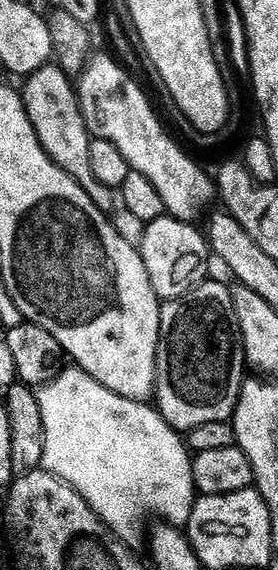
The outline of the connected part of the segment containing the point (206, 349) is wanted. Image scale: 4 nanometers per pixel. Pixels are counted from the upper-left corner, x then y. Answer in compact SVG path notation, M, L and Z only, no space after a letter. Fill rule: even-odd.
M208 279L203 282L202 285L199 285L194 289L192 293L187 293L184 297L179 297L176 301L163 301L161 308L159 310L159 354L157 355L157 363L155 364L155 395L154 400L157 402L157 408L160 415L165 418L165 420L170 423L173 428L179 430L180 434L187 435L187 432L190 429L199 429L202 425L215 425L218 421L227 421L230 422L232 418L235 416L235 408L237 407L237 399L241 395L241 387L243 386L243 382L249 373L249 364L247 362L246 351L243 349L243 333L239 330L239 323L237 317L237 311L234 309L234 295L230 288L223 286L221 282L214 281L214 279Z

